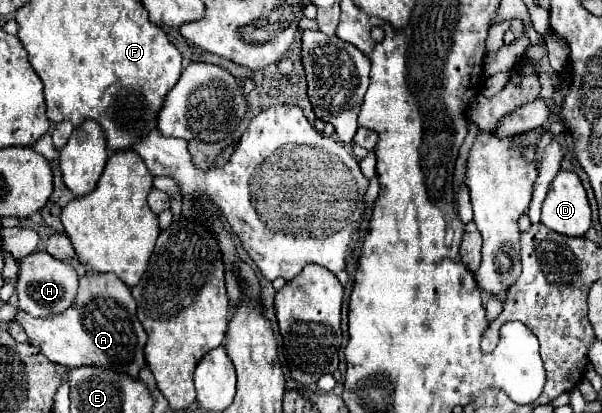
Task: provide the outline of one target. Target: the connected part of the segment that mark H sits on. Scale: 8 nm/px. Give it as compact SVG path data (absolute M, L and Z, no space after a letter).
M48 252L30 254L20 260L20 272L18 272L18 302L24 312L36 318L56 316L62 314L74 304L78 292L78 272L72 264L52 258Z

